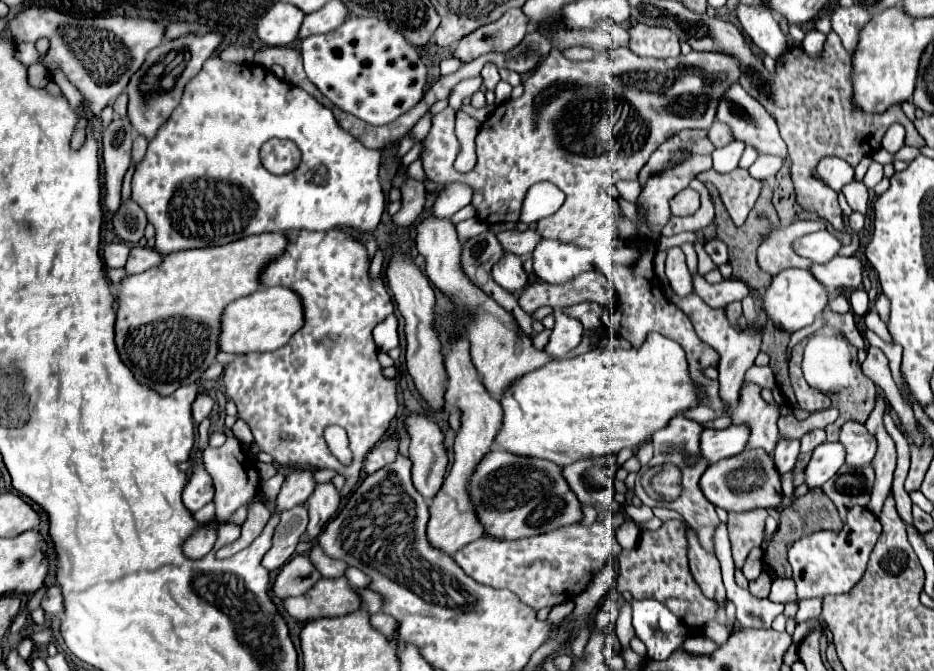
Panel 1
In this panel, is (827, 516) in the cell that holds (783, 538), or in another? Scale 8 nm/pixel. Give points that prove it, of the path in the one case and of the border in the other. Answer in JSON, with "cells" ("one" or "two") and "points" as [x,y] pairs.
{"cells":"one","points":[[805,530]]}

